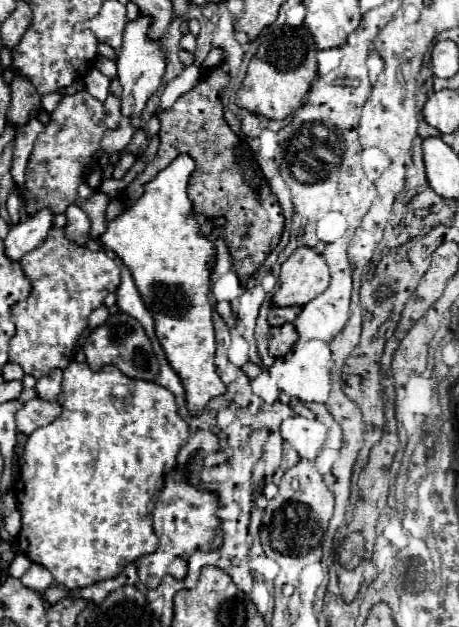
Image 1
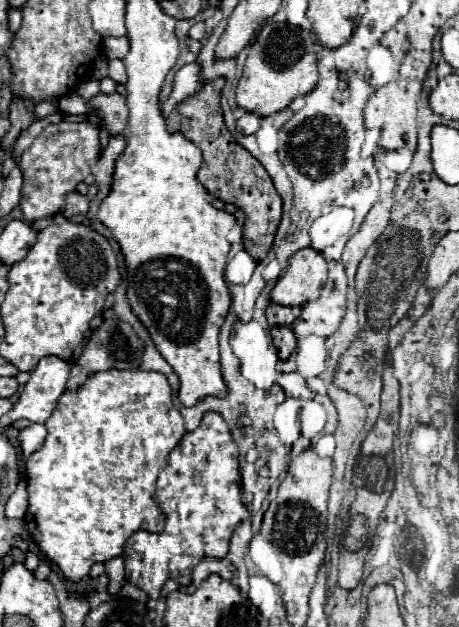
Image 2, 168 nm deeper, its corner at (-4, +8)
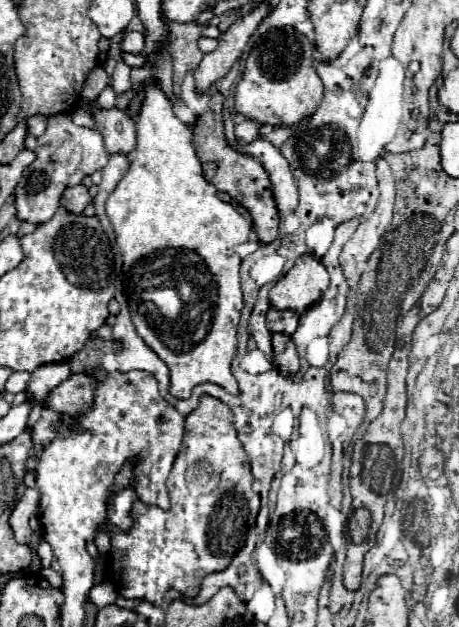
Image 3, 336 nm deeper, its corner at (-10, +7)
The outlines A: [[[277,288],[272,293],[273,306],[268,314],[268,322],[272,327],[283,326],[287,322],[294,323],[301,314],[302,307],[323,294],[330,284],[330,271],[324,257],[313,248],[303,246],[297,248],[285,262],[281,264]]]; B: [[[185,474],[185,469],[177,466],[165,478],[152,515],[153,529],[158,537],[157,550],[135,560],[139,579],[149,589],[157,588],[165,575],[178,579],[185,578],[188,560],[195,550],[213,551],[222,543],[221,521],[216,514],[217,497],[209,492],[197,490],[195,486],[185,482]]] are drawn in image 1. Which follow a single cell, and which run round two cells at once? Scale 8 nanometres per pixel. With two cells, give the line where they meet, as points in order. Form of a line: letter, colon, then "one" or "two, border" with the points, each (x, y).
A: two, border (273, 305), (288, 305), (302, 306)
B: one

